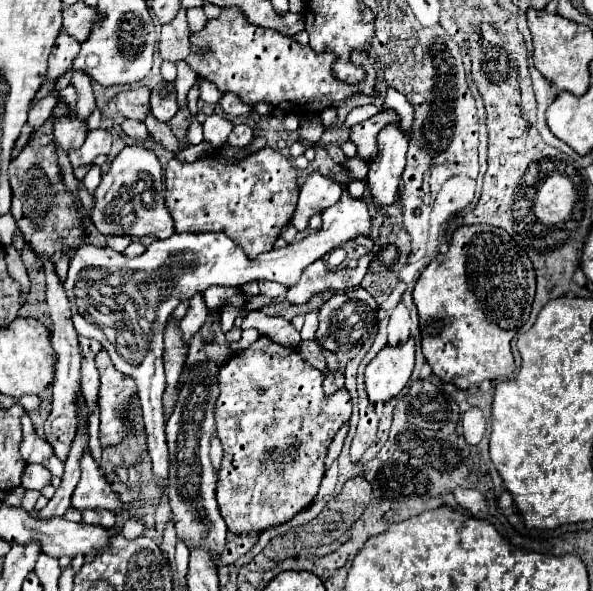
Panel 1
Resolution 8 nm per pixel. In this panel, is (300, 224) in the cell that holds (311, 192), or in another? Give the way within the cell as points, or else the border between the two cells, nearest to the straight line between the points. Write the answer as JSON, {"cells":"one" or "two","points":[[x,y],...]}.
{"cells":"one","points":[[302,208]]}

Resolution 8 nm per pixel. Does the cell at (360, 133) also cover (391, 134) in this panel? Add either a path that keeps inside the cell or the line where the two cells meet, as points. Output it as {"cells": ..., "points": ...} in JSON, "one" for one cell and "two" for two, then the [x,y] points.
{"cells":"two","points":[[369,162],[372,162],[374,160],[374,157],[376,157],[378,152],[378,133],[386,125],[399,123]]}

